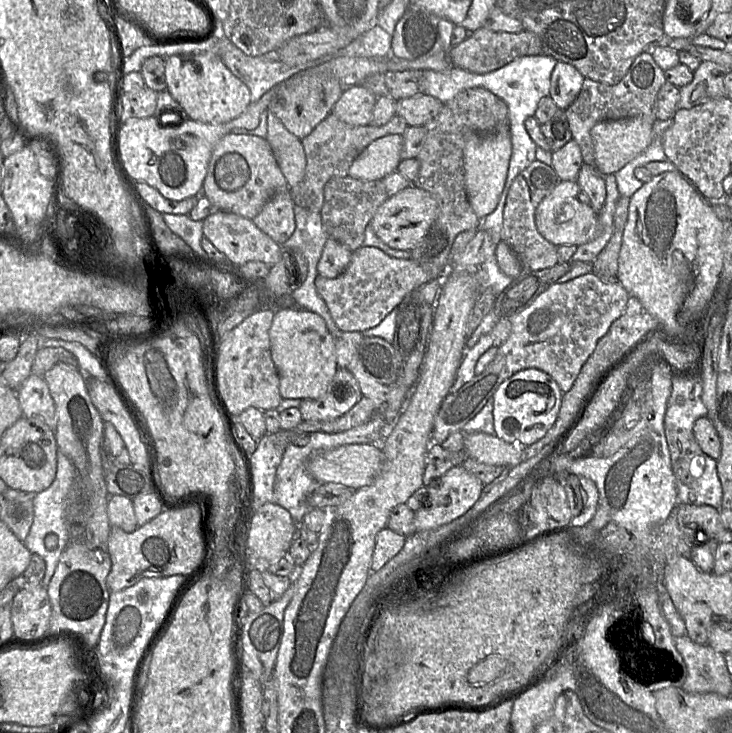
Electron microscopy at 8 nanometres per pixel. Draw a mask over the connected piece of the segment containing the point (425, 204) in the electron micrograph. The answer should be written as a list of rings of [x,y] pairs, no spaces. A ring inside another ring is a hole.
[[[409,185],[388,197],[376,210],[370,224],[377,237],[387,246],[402,251],[415,249],[438,215],[437,200],[429,192]]]

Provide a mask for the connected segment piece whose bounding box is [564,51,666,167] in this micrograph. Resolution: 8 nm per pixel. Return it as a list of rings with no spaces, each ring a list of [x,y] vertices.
[[[644,51],[638,55],[623,79],[615,85],[603,84],[589,78],[584,79],[577,98],[564,112],[572,138],[578,143],[585,164],[595,167],[591,129],[596,124],[627,118],[642,118],[652,124],[657,121],[657,96],[665,82],[664,70],[657,65],[650,51]]]

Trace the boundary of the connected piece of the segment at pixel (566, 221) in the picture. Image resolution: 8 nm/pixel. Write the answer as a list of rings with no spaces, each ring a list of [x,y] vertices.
[[[562,181],[538,205],[535,223],[539,233],[555,246],[582,245],[600,234],[599,215],[582,196],[576,181]]]

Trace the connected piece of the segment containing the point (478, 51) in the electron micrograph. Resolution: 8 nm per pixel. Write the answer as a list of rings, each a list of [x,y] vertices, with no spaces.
[[[485,27],[479,28],[470,37],[448,51],[453,67],[475,74],[493,72],[519,57],[541,54],[543,54],[541,40],[533,32],[525,30],[520,33],[495,32]]]

